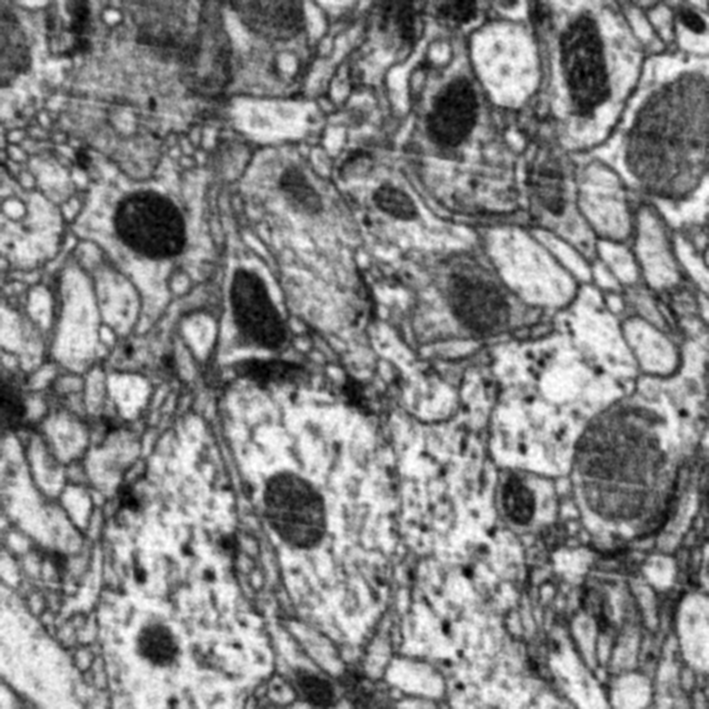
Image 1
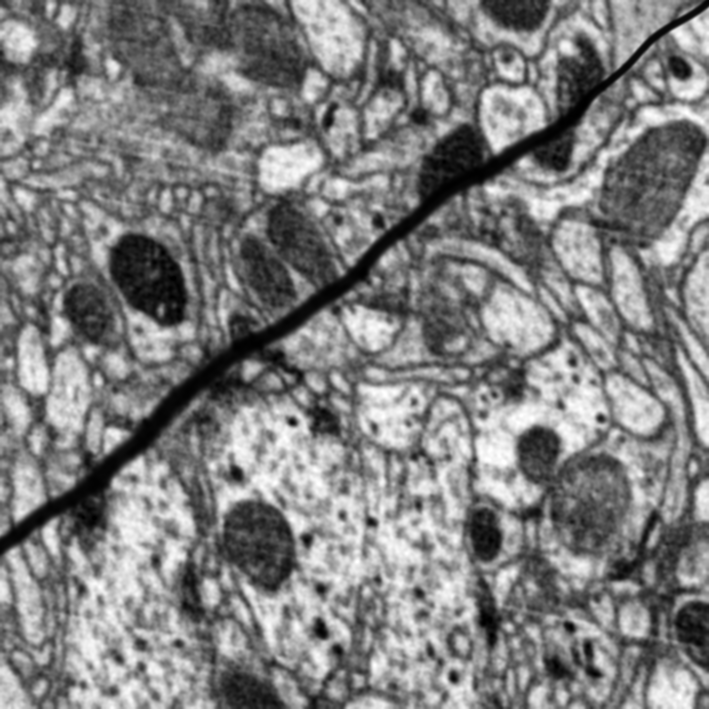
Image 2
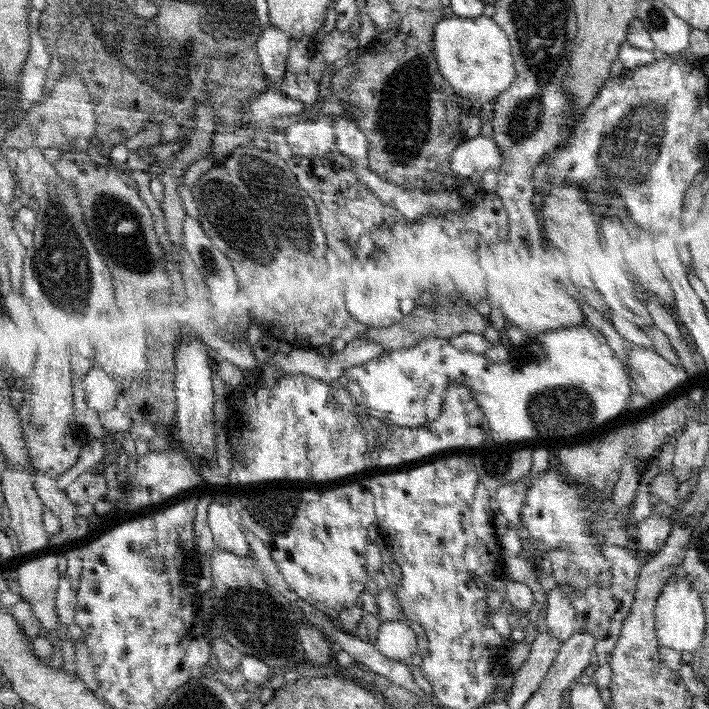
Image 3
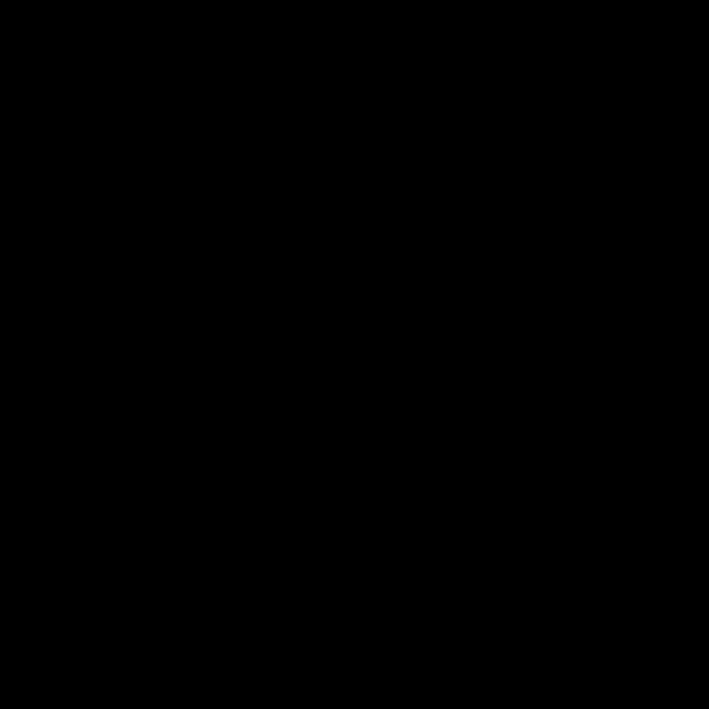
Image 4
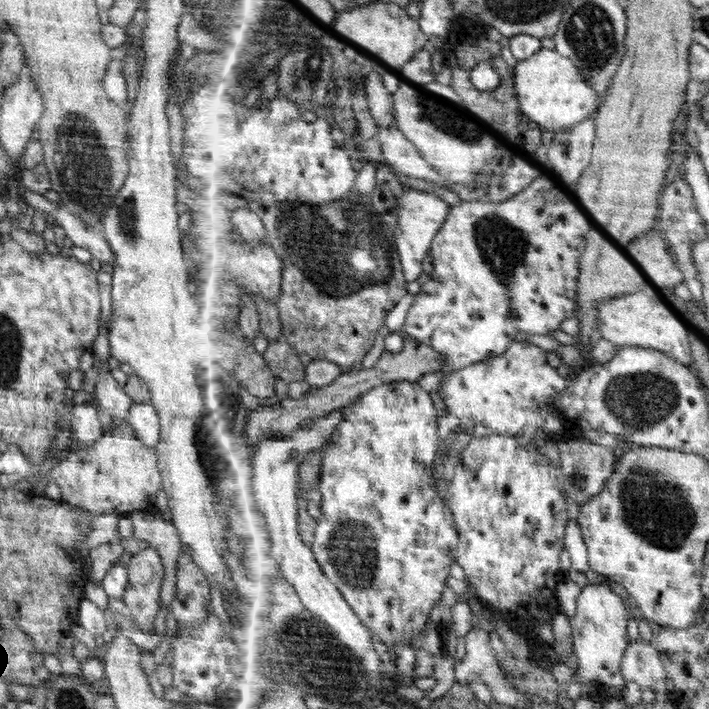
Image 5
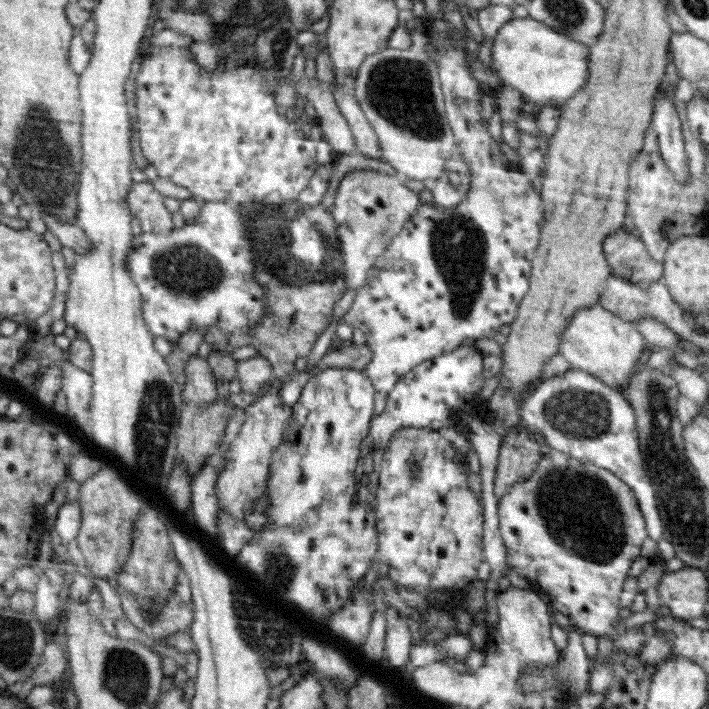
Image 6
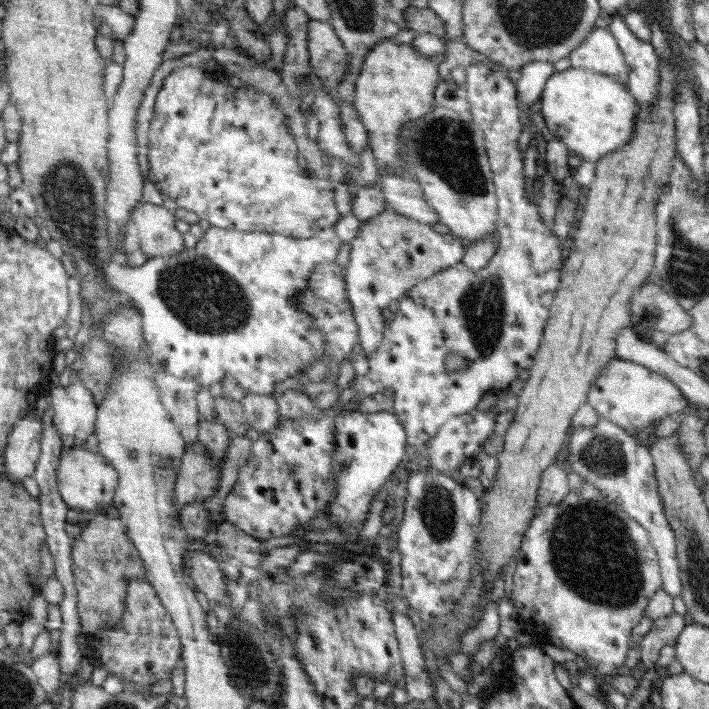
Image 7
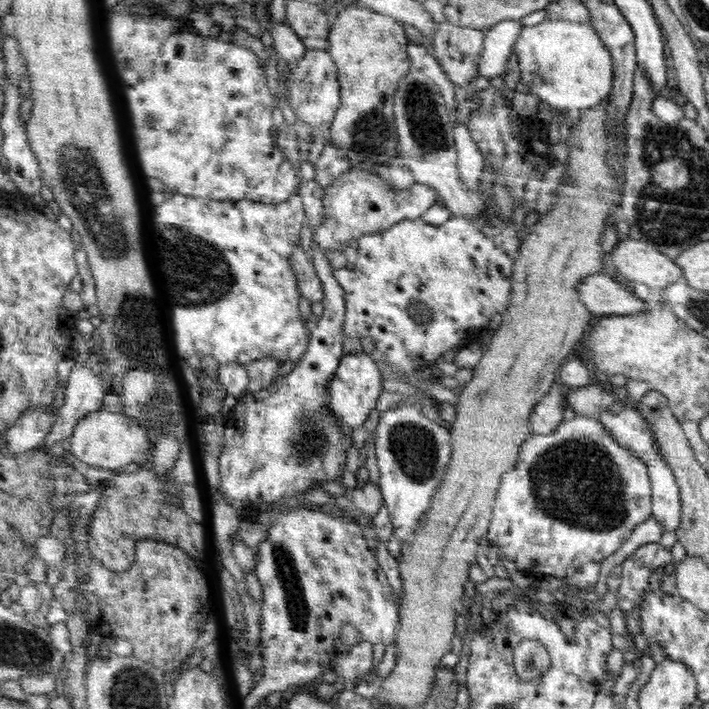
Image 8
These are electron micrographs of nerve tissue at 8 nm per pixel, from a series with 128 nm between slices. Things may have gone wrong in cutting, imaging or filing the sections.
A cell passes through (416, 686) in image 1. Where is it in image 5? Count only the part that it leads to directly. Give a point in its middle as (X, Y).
(479, 662)

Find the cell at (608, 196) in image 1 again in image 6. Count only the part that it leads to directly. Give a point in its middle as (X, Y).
(628, 257)

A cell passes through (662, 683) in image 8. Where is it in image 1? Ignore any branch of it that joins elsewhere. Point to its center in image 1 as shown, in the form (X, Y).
(706, 629)

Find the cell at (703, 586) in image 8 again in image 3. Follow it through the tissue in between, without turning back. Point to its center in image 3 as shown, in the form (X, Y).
(653, 533)

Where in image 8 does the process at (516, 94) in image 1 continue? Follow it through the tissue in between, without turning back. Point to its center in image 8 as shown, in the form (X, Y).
(565, 63)

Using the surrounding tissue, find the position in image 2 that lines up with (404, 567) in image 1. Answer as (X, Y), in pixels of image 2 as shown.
(368, 601)

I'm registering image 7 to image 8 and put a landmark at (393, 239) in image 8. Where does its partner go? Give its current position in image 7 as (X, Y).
(435, 287)

